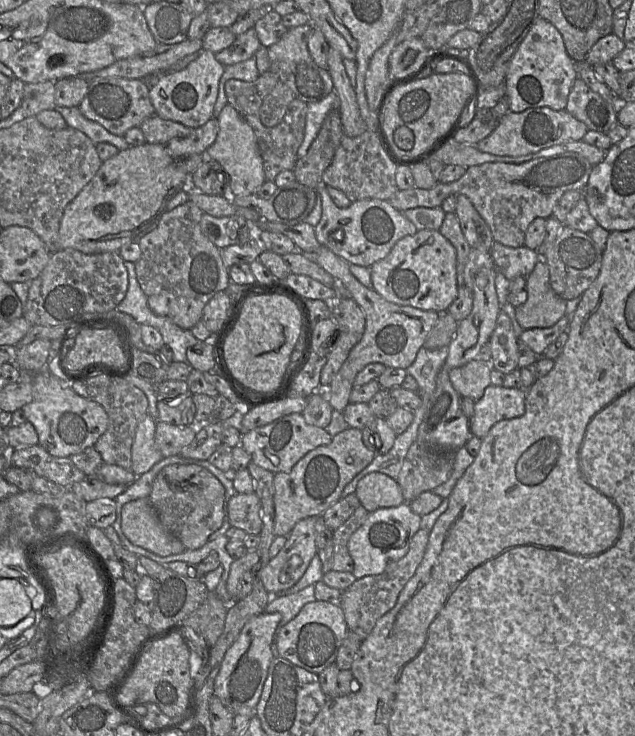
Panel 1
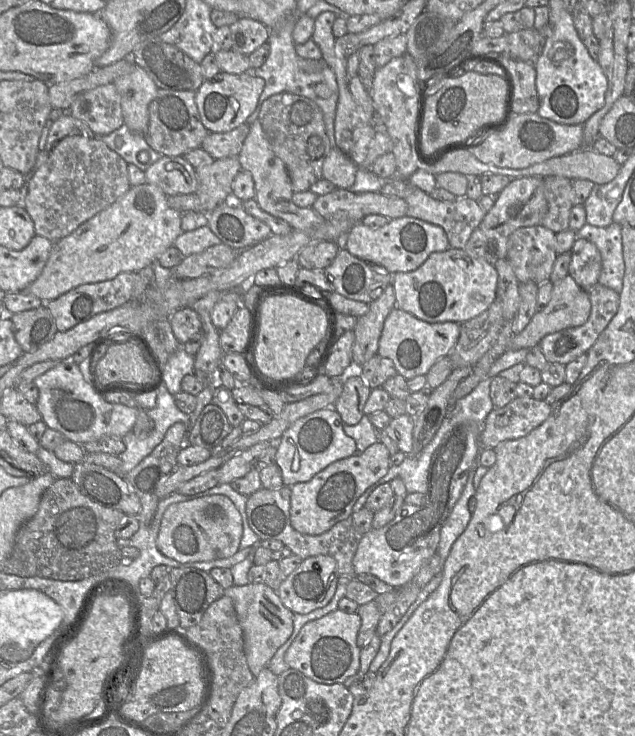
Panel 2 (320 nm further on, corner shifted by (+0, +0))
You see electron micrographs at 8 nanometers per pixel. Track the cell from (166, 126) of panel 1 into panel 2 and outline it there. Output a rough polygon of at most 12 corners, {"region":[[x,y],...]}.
{"region":[[247,123],[229,132],[209,133],[201,149],[215,160],[237,157]]}

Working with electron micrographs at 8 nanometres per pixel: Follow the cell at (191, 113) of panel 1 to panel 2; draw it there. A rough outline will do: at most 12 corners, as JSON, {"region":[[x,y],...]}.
{"region":[[220,71],[195,91],[210,133],[246,123],[265,80]]}

